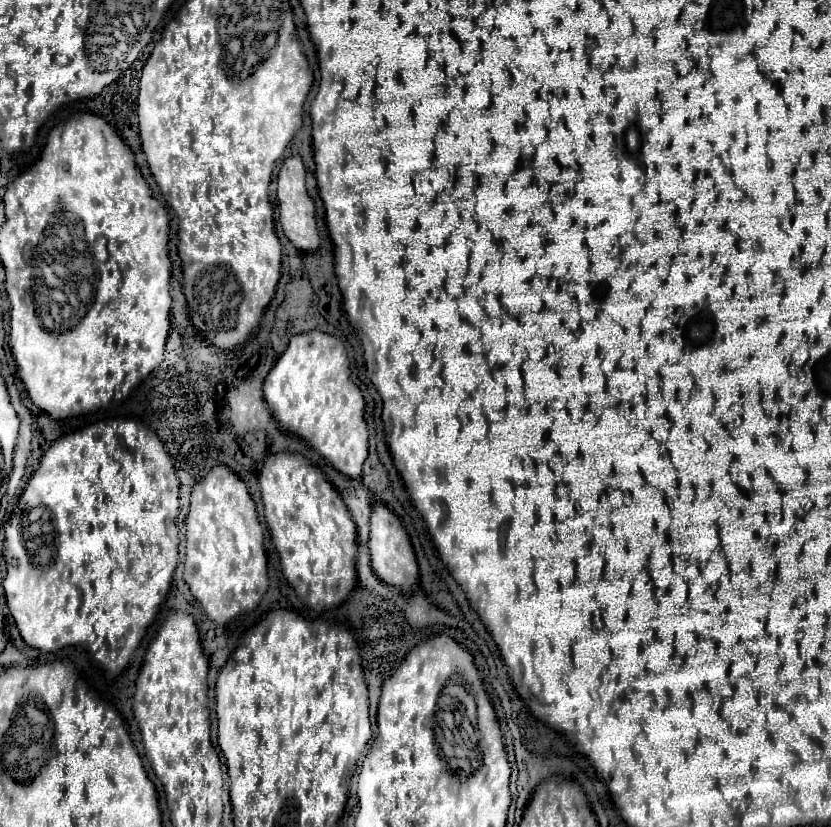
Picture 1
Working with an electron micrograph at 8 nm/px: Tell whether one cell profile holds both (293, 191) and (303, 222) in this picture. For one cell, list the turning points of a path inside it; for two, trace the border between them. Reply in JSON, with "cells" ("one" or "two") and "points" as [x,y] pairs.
{"cells":"one","points":[[301,207]]}

